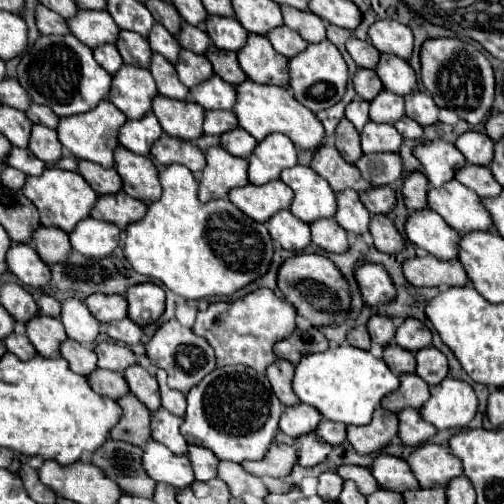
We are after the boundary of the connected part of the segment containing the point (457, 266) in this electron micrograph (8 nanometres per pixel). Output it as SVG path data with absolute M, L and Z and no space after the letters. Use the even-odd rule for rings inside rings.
M432 254L424 258L410 258L402 264L404 276L412 286L428 286L428 288L450 288L464 286L466 272L458 260L440 260Z

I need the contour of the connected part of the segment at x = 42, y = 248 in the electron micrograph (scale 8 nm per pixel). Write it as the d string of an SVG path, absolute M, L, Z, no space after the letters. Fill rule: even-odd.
M38 226L32 234L32 246L46 264L66 260L66 252L70 252L68 234L56 226Z

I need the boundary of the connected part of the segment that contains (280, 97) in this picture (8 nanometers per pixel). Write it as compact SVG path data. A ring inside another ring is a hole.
M246 78L242 84L238 84L234 88L236 88L236 96L238 96L236 104L234 104L234 114L238 116L238 124L246 132L250 132L258 142L264 140L272 132L282 132L300 150L312 150L312 148L320 146L320 142L324 138L324 128L322 128L320 120L306 106L298 104L298 100L294 100L286 88L278 88L272 84L256 84L250 78Z

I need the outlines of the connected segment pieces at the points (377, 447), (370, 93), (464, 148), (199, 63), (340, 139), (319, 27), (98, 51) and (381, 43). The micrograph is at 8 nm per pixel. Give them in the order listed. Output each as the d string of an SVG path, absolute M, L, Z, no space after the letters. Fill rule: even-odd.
M376 408L374 418L366 426L346 426L346 440L354 446L358 454L376 454L380 452L394 436L398 434L398 418L392 412ZM388 418L388 422L384 422Z
M358 68L358 72L354 74L354 90L364 100L372 100L382 90L382 82L378 80L378 76L376 76L374 70Z
M470 130L470 132L462 134L462 136L458 136L454 146L464 154L464 158L470 164L486 166L494 156L494 142L482 132Z
M180 50L178 62L174 66L176 66L180 82L184 86L188 86L188 88L194 88L194 84L200 84L202 80L206 80L206 78L210 78L214 74L212 64L208 62L208 58L198 56L198 54L190 52L190 50Z
M342 118L340 124L336 126L336 148L338 148L340 156L350 164L354 164L354 160L358 160L358 156L362 156L360 134L346 118Z
M280 6L284 24L298 32L306 42L320 42L326 38L326 24L320 16L314 16L310 10L296 10L292 6Z
M102 44L102 46L96 46L94 48L94 58L96 62L108 70L110 74L114 74L114 70L118 70L122 66L122 56L118 54L116 46L114 44Z
M376 20L368 28L368 36L370 44L378 52L396 54L402 60L408 60L408 56L412 54L412 44L414 44L412 30L396 20Z

